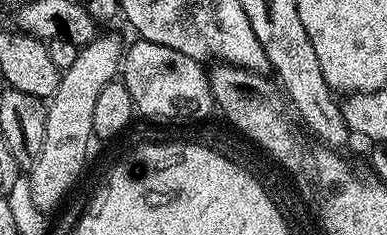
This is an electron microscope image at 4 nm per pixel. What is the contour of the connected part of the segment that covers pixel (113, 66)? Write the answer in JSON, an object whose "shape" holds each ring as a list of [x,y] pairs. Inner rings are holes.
{"shape":[[[113,32],[107,33],[106,36],[104,36],[104,34],[98,34],[94,36],[90,44],[84,45],[84,47],[78,51],[74,64],[72,64],[66,72],[61,74],[61,81],[55,90],[55,94],[51,97],[48,97],[47,100],[47,107],[45,110],[45,133],[43,134],[43,150],[39,150],[37,160],[33,163],[32,168],[28,169],[27,172],[27,180],[29,176],[29,200],[34,204],[35,207],[42,208],[42,210],[45,212],[51,211],[52,208],[55,207],[56,204],[59,203],[60,200],[63,199],[64,196],[72,190],[73,183],[75,183],[76,180],[80,178],[81,171],[83,171],[85,168],[85,159],[87,159],[89,156],[89,140],[92,141],[94,139],[93,123],[95,122],[95,101],[99,99],[99,93],[103,90],[103,86],[107,86],[112,80],[118,79],[122,63],[125,59],[126,47],[126,41],[121,41],[120,38],[117,37]]]}

